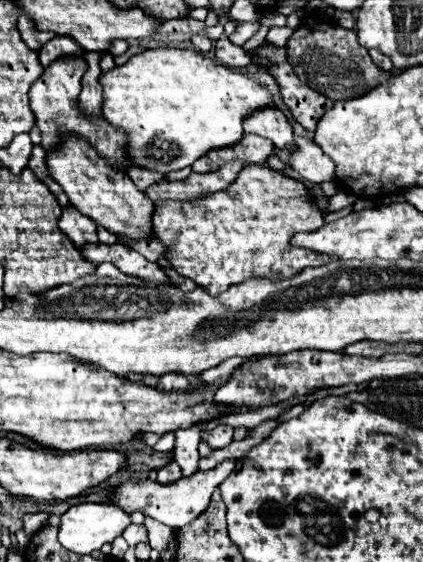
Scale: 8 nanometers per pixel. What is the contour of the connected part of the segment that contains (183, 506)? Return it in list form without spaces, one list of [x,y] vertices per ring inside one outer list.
[[[224,460],[208,472],[198,472],[194,474],[194,478],[180,478],[178,482],[170,486],[158,486],[158,482],[150,482],[150,480],[140,480],[136,484],[122,484],[118,488],[112,488],[108,502],[122,506],[128,514],[140,510],[146,516],[168,524],[170,528],[182,528],[190,524],[194,518],[198,518],[208,508],[212,492],[232,474],[234,468],[236,468],[236,460]]]

